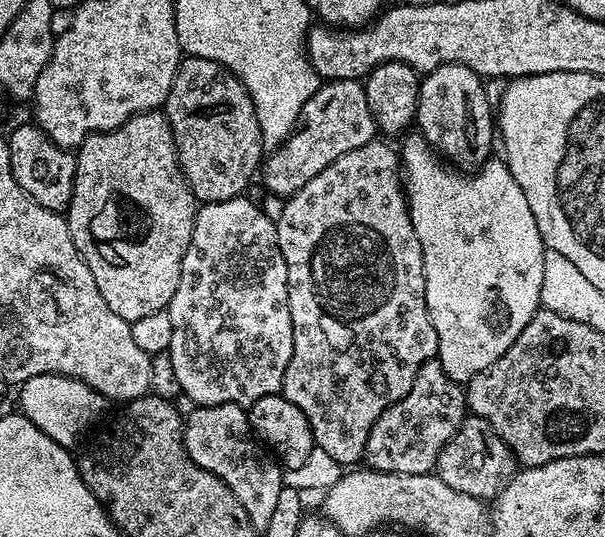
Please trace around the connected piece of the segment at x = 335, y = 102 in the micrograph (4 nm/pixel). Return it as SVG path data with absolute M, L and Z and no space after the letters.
M328 80L320 83L317 94L305 102L305 110L301 110L299 121L287 141L262 161L263 184L278 198L291 196L301 190L309 178L317 178L329 162L337 162L341 154L349 154L349 150L365 146L376 136L375 119L360 81Z

